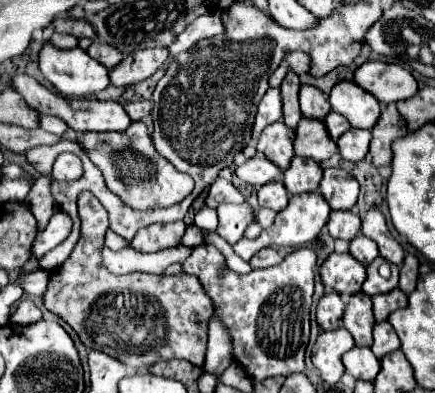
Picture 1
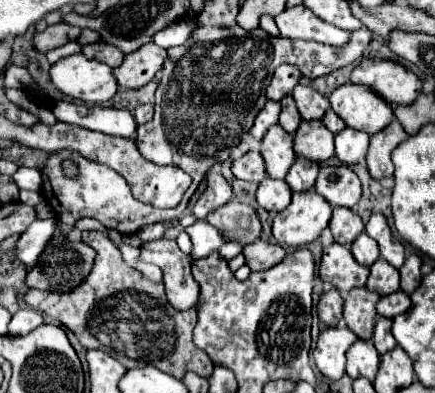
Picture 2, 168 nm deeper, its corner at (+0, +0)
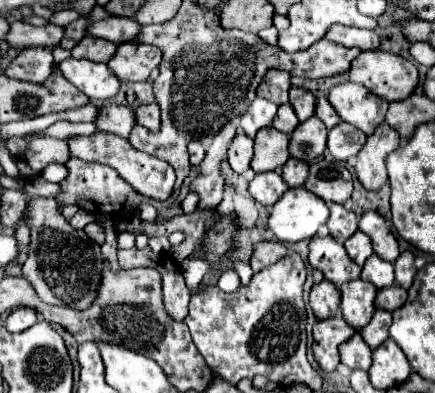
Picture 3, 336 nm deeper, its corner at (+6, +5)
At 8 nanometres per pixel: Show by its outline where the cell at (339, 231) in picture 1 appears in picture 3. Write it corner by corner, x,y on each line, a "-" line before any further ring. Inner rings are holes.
330,204
330,218
328,218
328,224
326,226
330,228
330,236
336,242
344,244
358,230
358,218
346,206

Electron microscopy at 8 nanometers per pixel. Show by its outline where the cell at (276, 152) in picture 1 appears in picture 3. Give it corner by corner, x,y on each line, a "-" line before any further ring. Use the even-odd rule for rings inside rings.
268,126
262,128
254,138
254,158
252,170
254,172
280,172
282,164
290,158
288,154
288,136
276,132
276,128

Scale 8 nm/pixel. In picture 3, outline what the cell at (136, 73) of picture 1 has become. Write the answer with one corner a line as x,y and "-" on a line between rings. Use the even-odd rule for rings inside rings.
130,40
118,44
108,66
122,82
144,82
150,78
150,72
160,64
160,60
162,52
158,46

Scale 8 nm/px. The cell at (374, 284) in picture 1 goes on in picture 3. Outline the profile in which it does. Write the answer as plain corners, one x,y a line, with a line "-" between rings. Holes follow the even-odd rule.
372,254
362,268
362,278
372,282
376,288
388,288
394,284
394,266

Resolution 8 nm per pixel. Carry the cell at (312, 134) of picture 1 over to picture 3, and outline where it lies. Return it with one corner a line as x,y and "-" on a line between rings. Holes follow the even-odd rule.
316,116
308,118
306,122
300,122
298,128
290,134
290,156
310,162
326,150
326,136
328,128
316,120

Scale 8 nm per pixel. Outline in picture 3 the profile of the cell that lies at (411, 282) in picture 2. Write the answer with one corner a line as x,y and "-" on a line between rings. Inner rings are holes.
404,252
396,262
394,262
394,270
396,270
396,284
400,284
404,290
408,290
412,286
412,278
416,274
416,266
414,266
414,254
412,252

